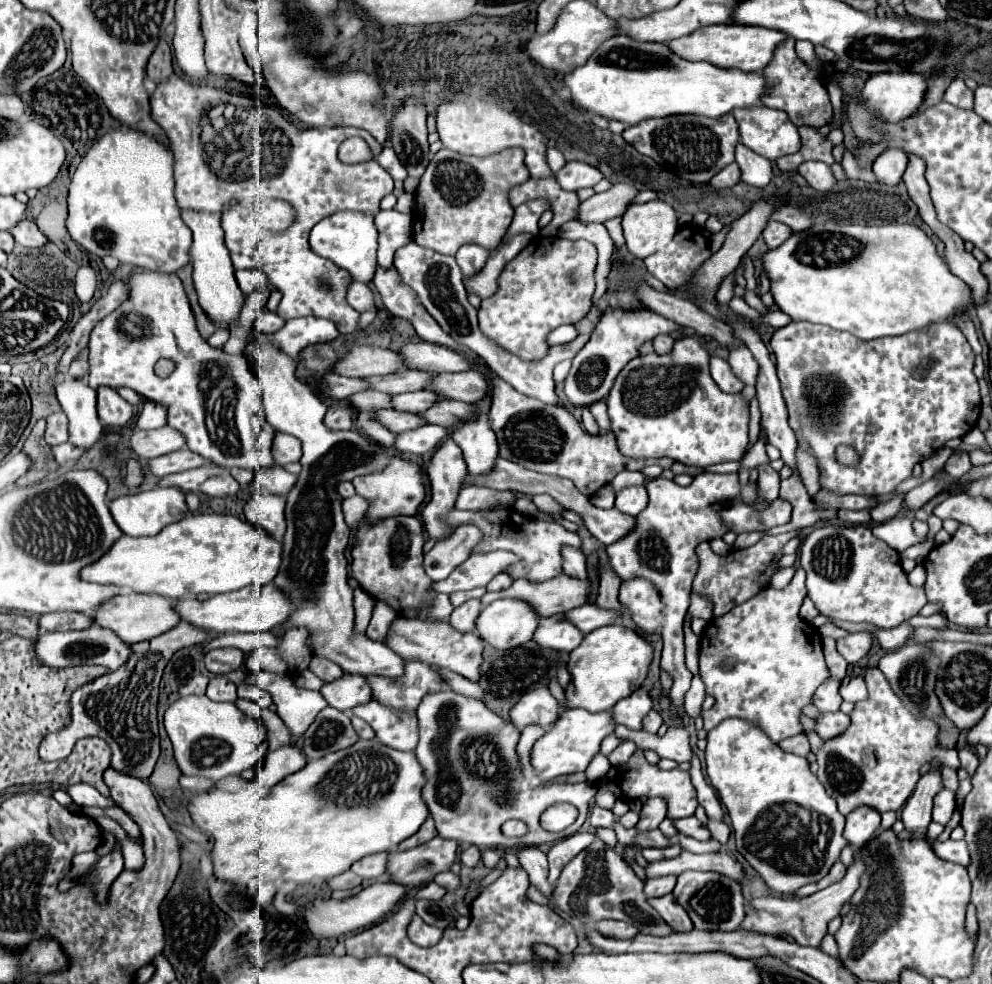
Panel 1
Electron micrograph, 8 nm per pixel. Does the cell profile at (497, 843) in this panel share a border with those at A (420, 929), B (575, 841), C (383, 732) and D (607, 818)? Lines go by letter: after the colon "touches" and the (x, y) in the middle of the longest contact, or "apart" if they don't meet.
A: apart
B: touches (568, 836)
C: touches (418, 730)
D: touches (588, 811)

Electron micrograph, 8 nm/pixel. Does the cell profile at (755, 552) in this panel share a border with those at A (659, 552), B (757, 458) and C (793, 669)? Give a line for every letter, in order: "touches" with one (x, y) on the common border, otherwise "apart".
A: touches (698, 563)
B: apart
C: touches (740, 603)

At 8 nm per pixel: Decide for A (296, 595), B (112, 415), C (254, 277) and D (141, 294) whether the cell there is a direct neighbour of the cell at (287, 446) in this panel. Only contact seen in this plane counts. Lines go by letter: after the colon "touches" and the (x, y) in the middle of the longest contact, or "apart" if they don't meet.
A: touches (294, 437)
B: apart
C: apart
D: touches (271, 447)

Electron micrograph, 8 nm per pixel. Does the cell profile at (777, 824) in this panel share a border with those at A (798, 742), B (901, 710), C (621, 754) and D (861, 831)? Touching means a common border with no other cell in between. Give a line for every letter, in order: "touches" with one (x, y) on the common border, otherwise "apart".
A: touches (789, 751)
B: touches (830, 795)
C: apart
D: touches (843, 831)

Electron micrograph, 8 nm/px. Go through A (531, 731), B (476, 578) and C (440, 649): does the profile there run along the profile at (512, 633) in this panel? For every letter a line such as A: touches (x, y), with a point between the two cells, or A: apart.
A: apart
B: apart
C: touches (479, 636)

